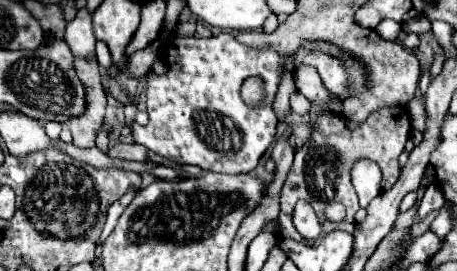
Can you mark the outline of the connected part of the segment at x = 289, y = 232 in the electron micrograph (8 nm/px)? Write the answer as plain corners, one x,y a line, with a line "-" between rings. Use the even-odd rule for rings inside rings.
385,107
381,111
373,111
365,123
353,123
343,117
331,117
329,113
323,113
315,121
315,129
311,131
309,143
305,143
299,151
295,151
295,163
285,181
285,193
281,195
281,215
277,219
279,237
285,237
285,239
291,237
293,241
304,240
299,233
295,233
295,227
291,223
293,207
299,199
307,199
317,211
317,216
323,220
322,226
328,226
327,230
323,231
323,234
317,239
317,243
320,243
329,231
342,230
353,233
355,229
353,215
359,209
359,199
349,179
353,163
361,157
367,157
379,163
379,167
383,169
383,189
393,187
393,183
399,179
401,169
399,169
397,159
403,153
405,143
409,139
407,131
411,131
411,123
409,123
409,115
405,107
-
329,203
345,205
347,217
338,223
326,220
325,207

